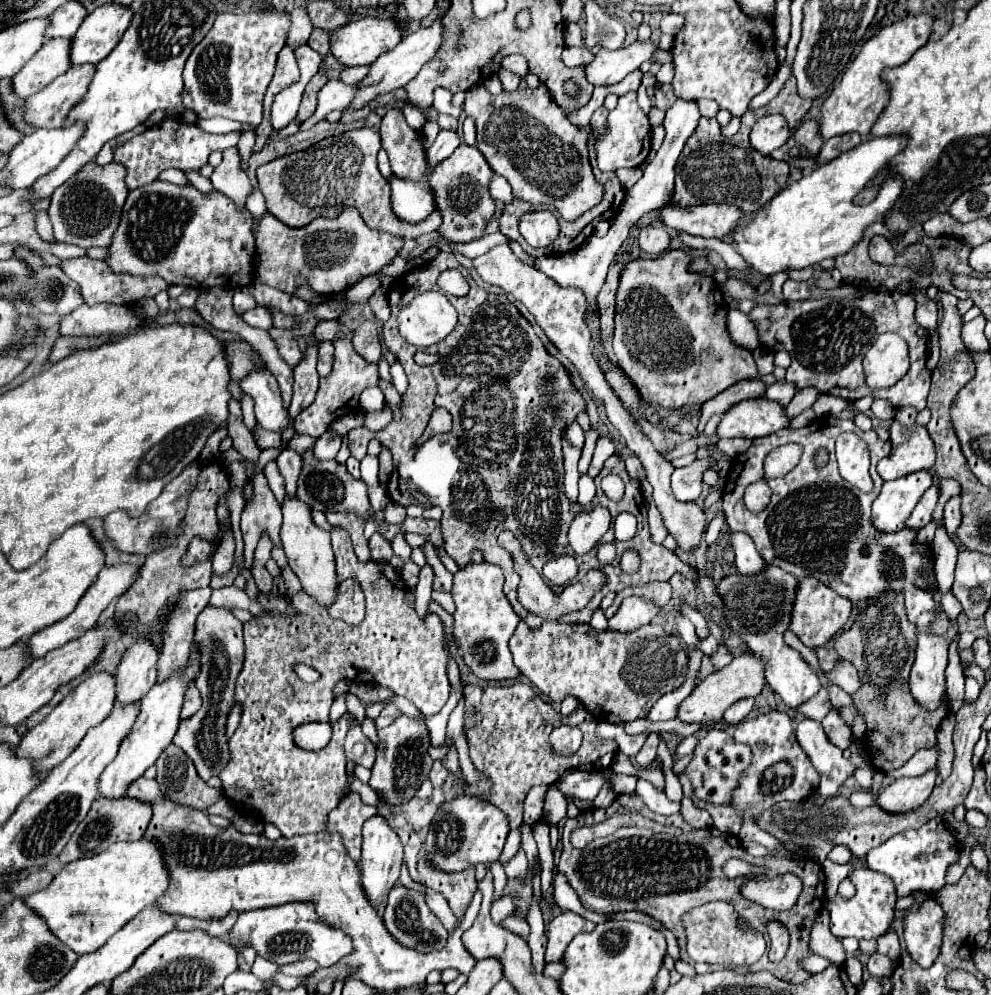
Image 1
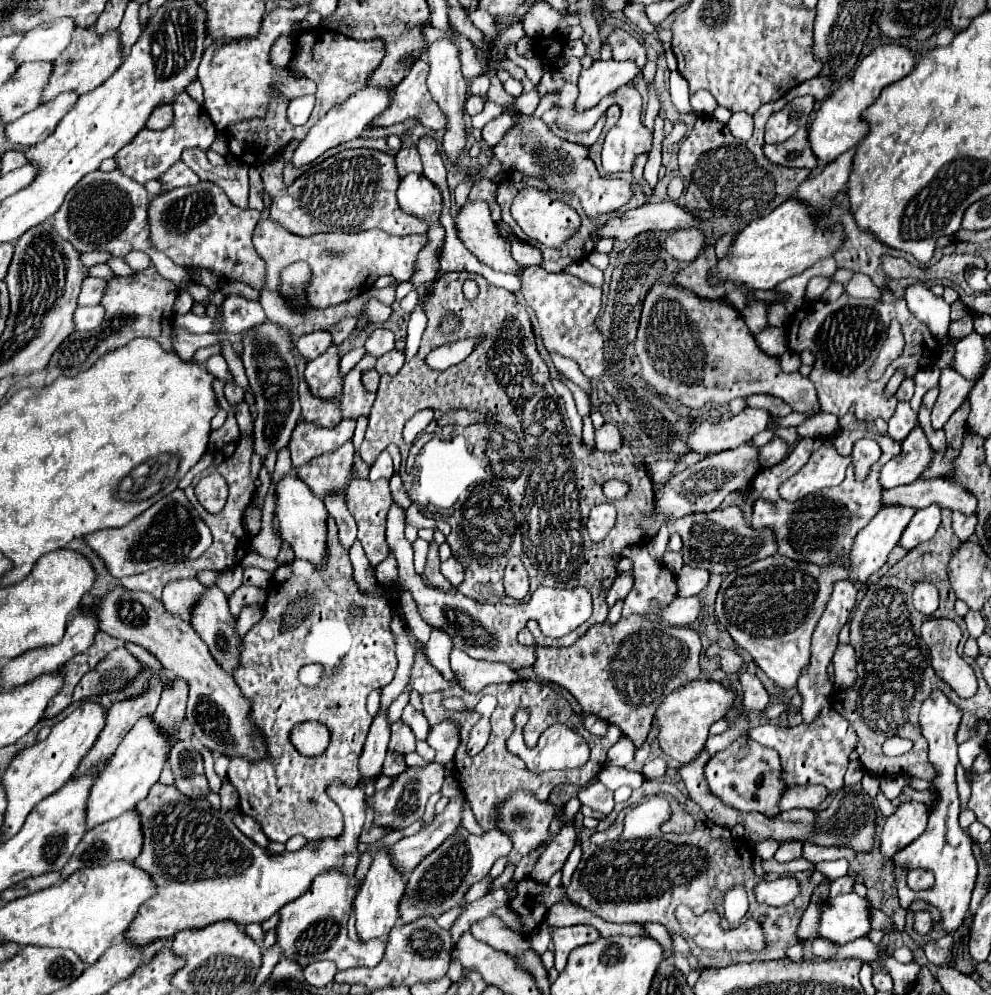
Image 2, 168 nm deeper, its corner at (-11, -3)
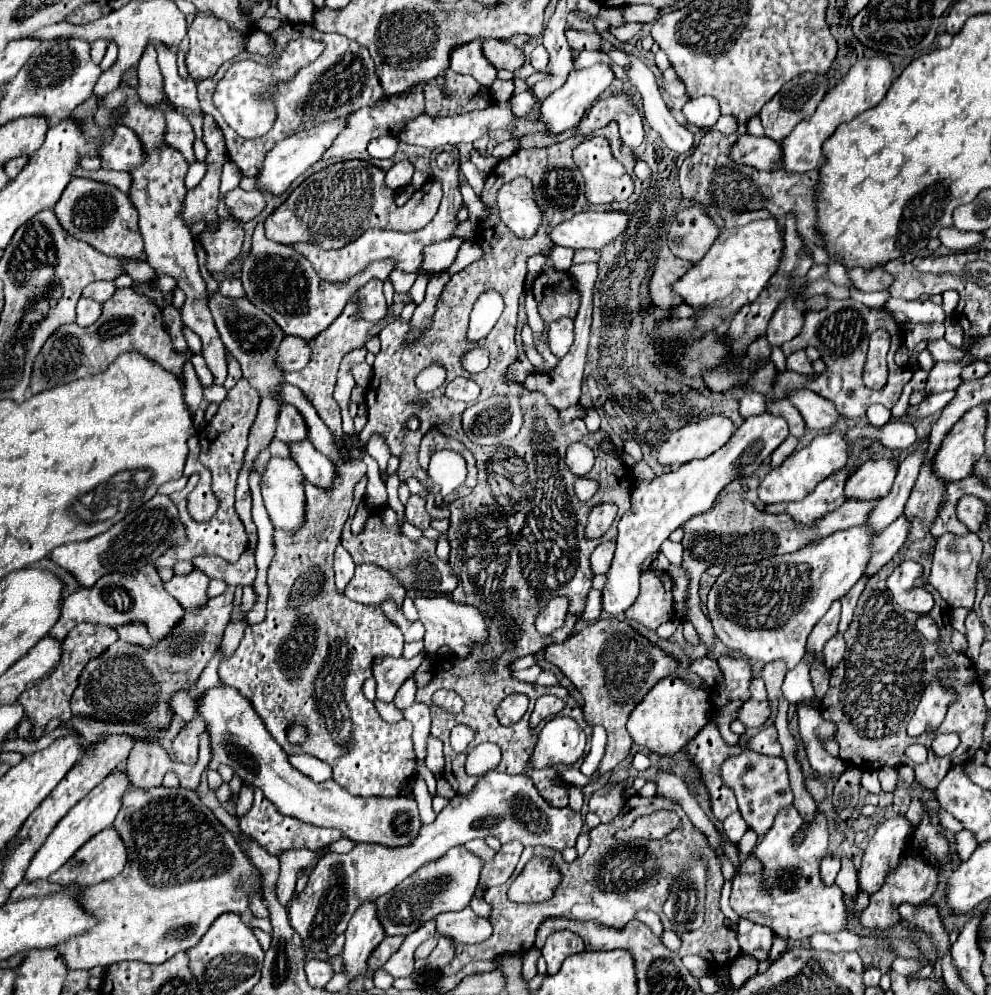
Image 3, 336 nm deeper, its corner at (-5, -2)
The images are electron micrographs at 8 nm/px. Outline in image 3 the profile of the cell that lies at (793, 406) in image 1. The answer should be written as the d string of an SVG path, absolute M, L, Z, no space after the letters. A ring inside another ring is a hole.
M788 436L774 452L772 452L772 456L770 456L770 460L772 460L772 466L780 466L794 450L796 450L796 444L798 444L798 440L794 438L794 436Z

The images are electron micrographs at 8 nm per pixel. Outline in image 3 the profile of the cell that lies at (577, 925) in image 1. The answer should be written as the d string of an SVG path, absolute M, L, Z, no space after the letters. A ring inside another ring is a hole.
M560 930L550 934L542 948L542 956L548 962L548 974L556 974L566 956L582 952L582 950L584 950L584 940L578 934L570 930Z

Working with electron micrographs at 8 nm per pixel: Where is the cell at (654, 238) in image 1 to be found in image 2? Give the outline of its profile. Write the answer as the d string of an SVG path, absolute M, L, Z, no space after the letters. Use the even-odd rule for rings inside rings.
M678 229L666 237L666 251L678 261L694 261L706 245L702 229Z

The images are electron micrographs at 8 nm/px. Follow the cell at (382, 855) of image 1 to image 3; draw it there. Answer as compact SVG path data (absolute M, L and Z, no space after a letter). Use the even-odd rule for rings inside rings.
M366 900L358 906L344 934L346 934L346 946L342 952L344 968L350 978L356 978L358 974L366 972L366 960L370 952L380 944L382 938L386 938L386 932L382 930L382 924L378 920L376 900Z

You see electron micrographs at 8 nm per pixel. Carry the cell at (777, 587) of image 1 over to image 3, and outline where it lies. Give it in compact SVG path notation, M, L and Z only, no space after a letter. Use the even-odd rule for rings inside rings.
M862 524L834 532L798 552L724 570L716 578L706 604L716 636L730 650L742 652L752 660L764 664L782 660L792 670L804 656L806 638L814 624L864 574L872 556L874 536L876 532Z

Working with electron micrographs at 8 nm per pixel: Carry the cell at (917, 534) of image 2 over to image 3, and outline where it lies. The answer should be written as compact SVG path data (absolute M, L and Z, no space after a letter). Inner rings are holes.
M900 516L886 530L878 534L878 540L874 540L874 556L866 566L868 576L874 576L904 546L904 542L908 540L910 528L912 528L912 522L906 516Z

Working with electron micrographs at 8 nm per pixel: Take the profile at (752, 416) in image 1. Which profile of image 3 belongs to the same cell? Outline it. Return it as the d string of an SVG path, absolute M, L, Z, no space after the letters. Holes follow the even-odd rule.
M710 416L700 422L690 422L672 432L670 438L660 446L658 462L676 468L694 458L708 458L722 448L734 432L736 426L726 416Z

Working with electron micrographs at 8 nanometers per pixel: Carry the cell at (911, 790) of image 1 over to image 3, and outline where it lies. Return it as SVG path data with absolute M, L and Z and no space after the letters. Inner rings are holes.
M892 816L876 828L864 850L862 868L858 872L860 890L878 892L882 888L886 876L896 870L904 844L912 832L914 826L906 816Z

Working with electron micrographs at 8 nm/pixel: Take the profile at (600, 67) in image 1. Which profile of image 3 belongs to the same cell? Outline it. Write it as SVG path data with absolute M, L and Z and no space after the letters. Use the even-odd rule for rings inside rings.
M594 64L592 68L584 68L584 70L572 70L568 74L568 80L562 88L558 88L556 92L552 92L544 102L542 102L542 122L548 124L548 134L556 136L564 130L574 128L580 118L584 116L584 112L592 106L592 102L612 84L614 80L614 72L608 64Z

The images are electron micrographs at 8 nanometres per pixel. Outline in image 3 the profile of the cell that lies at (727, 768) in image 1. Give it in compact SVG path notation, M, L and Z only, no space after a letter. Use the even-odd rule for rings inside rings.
M744 750L742 754L730 756L722 762L720 776L722 776L724 784L730 790L734 790L742 818L748 822L748 826L752 830L756 830L758 836L766 834L770 830L776 814L794 802L794 794L792 794L792 788L788 782L786 762L782 758Z

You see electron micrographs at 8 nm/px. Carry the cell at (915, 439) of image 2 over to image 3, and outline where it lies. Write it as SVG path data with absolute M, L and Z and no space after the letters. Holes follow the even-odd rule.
M880 458L862 464L846 482L848 498L882 498L890 492L898 472L898 458Z

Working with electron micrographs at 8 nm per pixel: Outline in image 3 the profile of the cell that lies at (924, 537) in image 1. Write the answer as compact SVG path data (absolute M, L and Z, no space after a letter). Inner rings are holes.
M862 576L862 578L850 588L850 592L848 592L846 596L842 596L842 600L840 600L840 602L842 602L842 618L840 618L840 626L838 626L838 632L840 632L840 634L844 634L846 628L850 626L852 614L854 614L854 608L856 608L856 602L858 602L858 598L860 598L864 586L866 586L866 576Z

